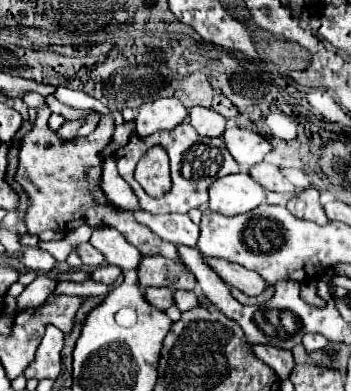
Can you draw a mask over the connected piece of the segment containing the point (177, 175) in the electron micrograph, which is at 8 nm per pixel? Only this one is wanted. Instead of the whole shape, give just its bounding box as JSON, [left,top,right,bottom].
[116,121,238,213]

